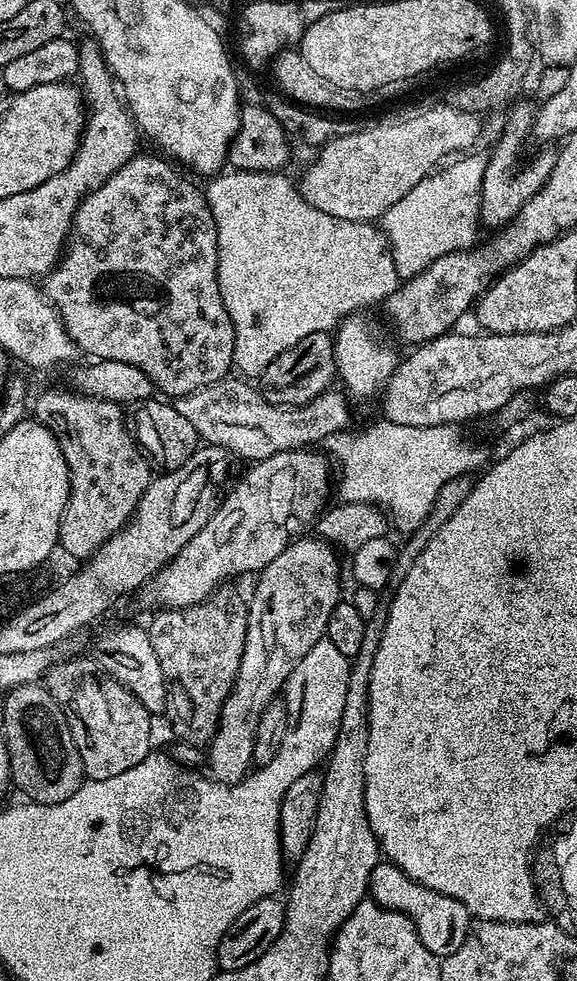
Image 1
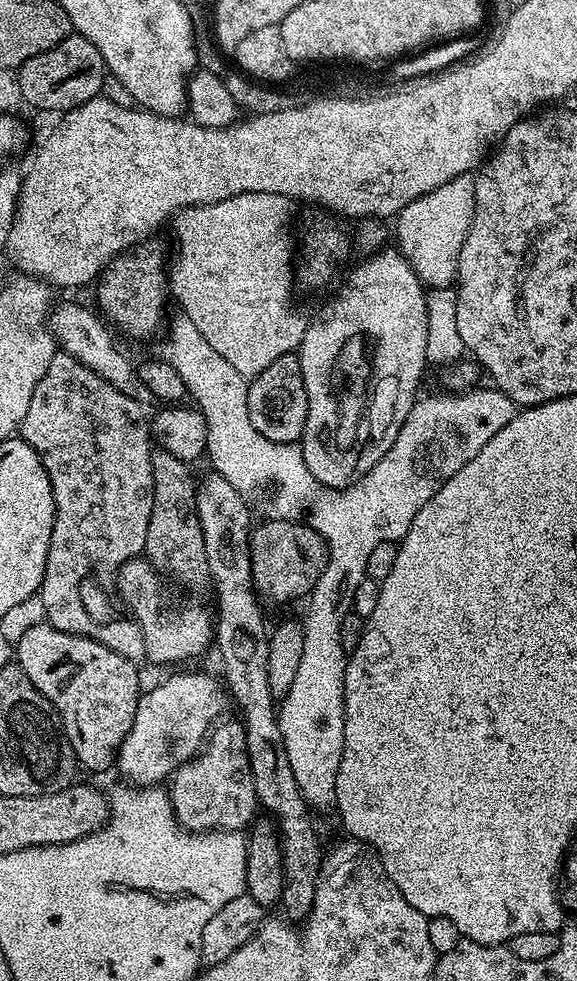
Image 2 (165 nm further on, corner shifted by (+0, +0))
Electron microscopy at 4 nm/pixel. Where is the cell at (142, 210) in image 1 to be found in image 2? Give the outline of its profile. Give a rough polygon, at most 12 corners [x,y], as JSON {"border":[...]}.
{"border":[[149,238],[95,285],[103,319],[154,335],[170,304],[164,248]]}

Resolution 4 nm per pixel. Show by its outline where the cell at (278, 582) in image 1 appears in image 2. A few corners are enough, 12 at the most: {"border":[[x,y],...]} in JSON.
{"border":[[217,723],[170,777],[176,822],[238,832],[258,816],[244,726]]}

